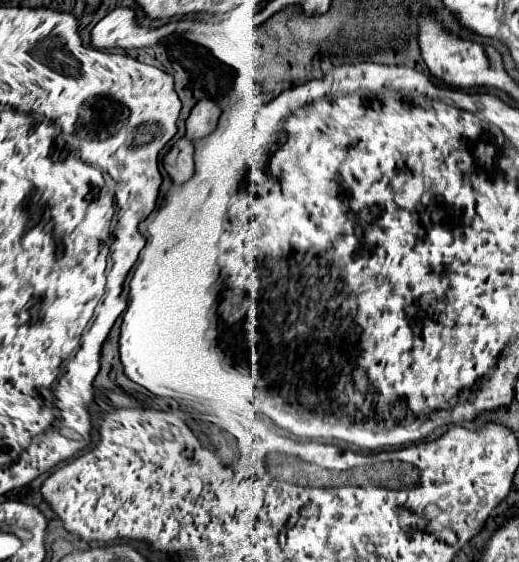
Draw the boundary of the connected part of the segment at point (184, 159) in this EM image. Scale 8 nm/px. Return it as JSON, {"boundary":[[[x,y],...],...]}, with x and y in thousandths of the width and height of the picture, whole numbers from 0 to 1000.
{"boundary":[[[349,244],[318,276],[314,294],[337,326],[356,326],[360,319],[368,319],[376,304],[372,276],[376,276],[376,262],[372,251],[364,251],[360,244]]]}

